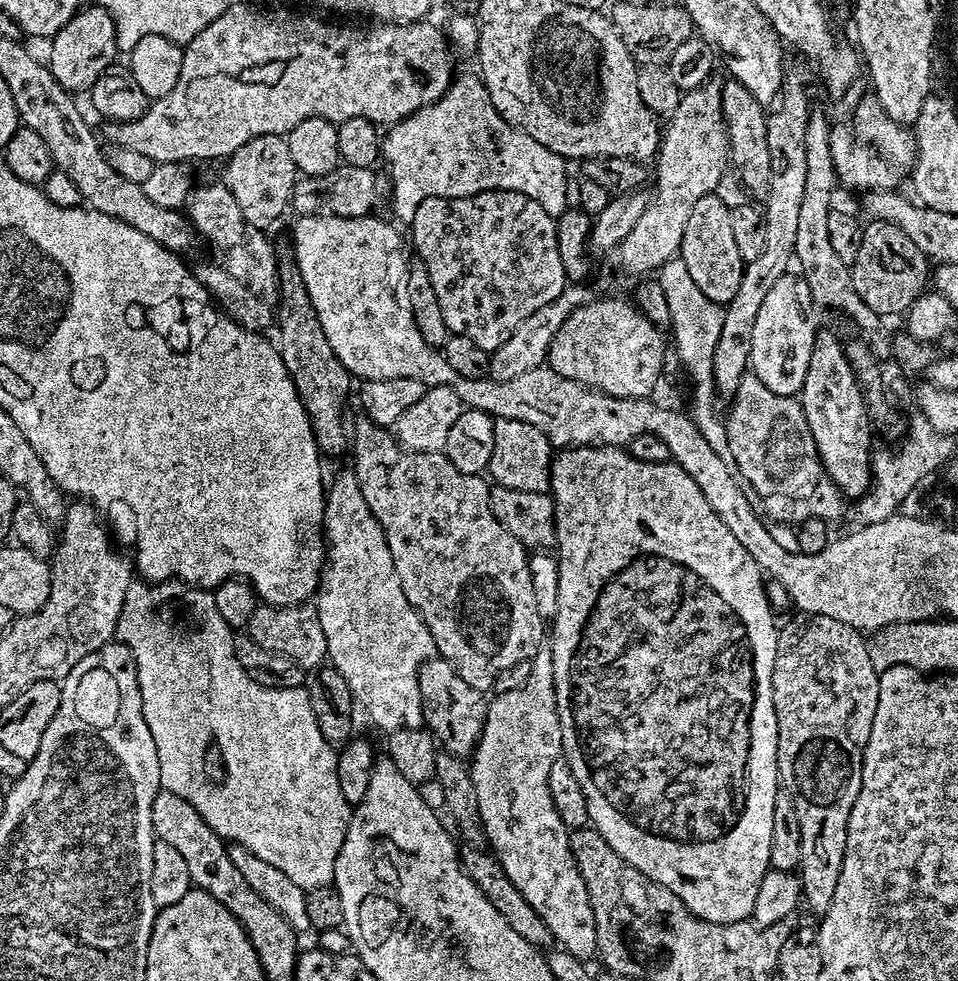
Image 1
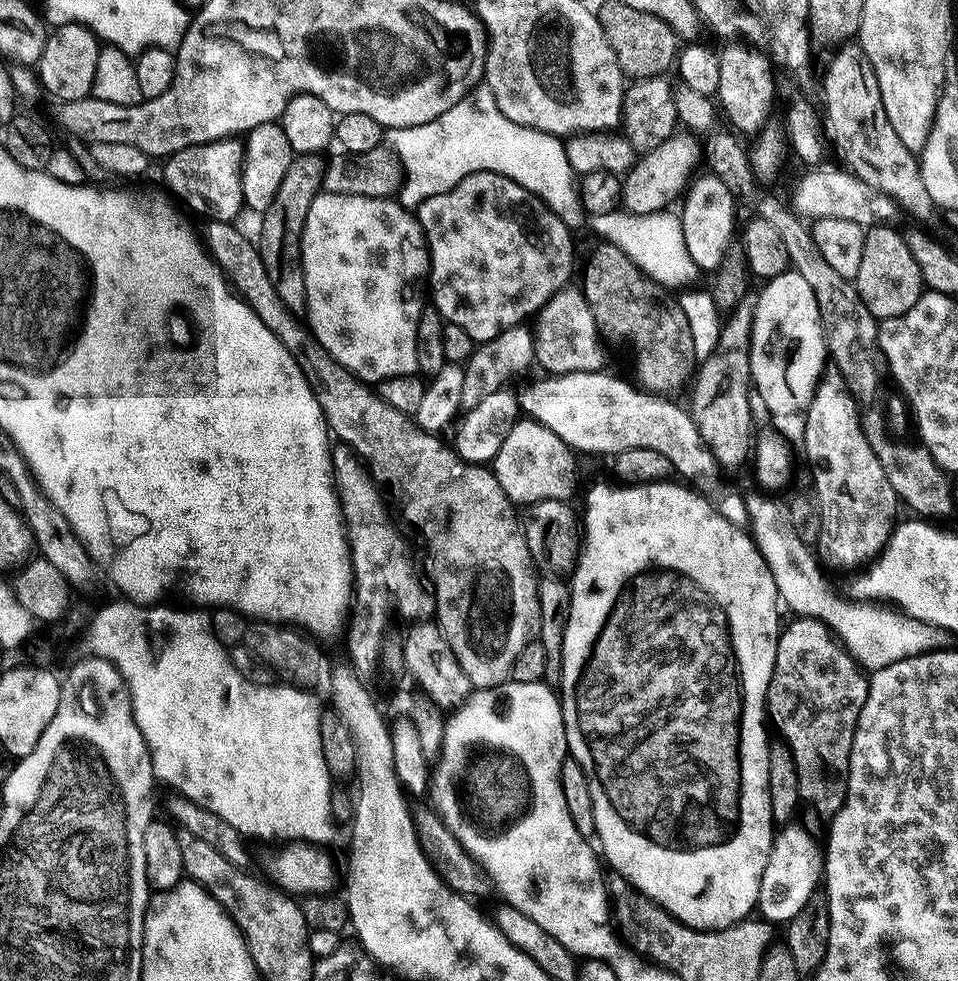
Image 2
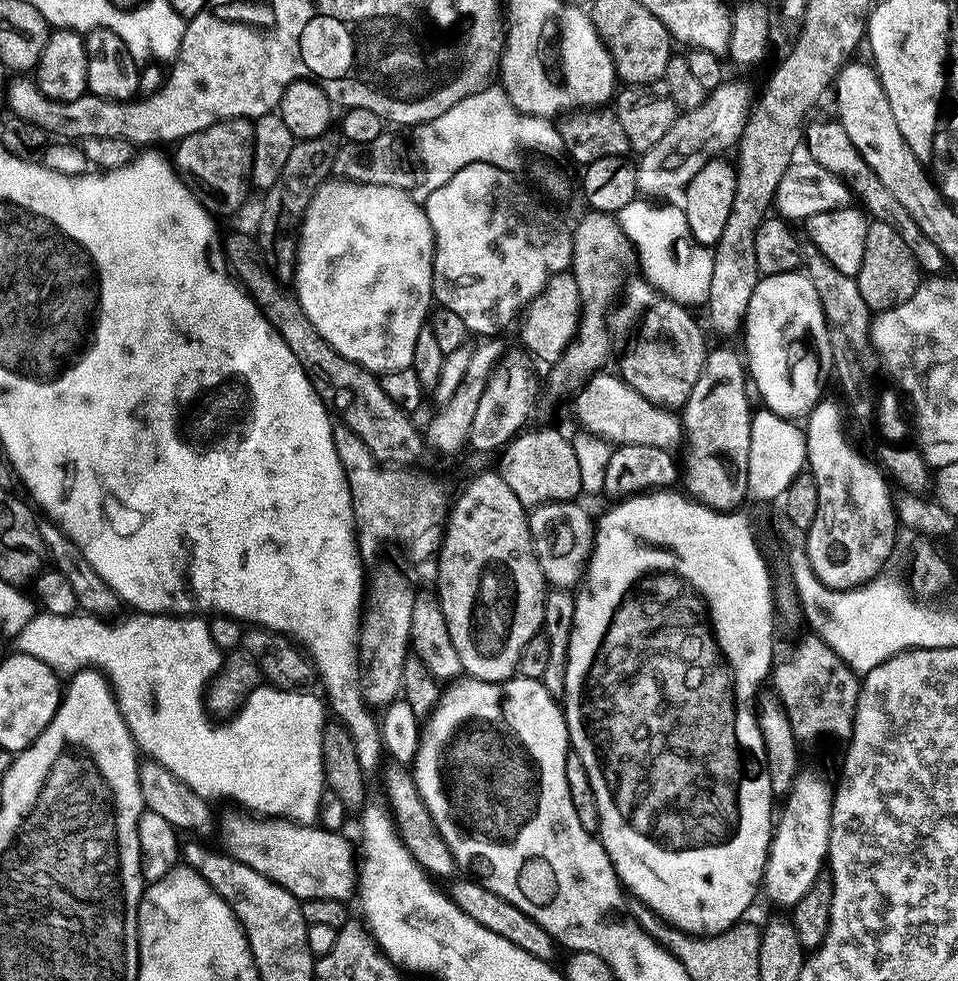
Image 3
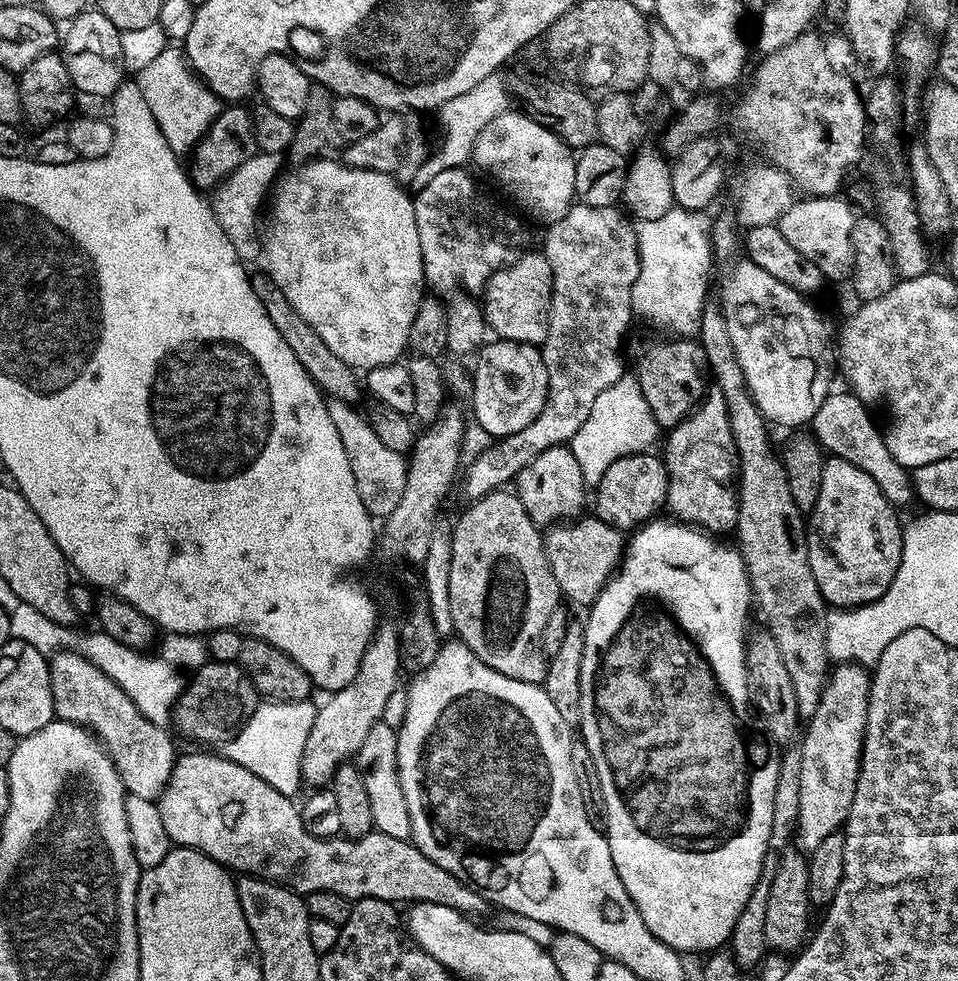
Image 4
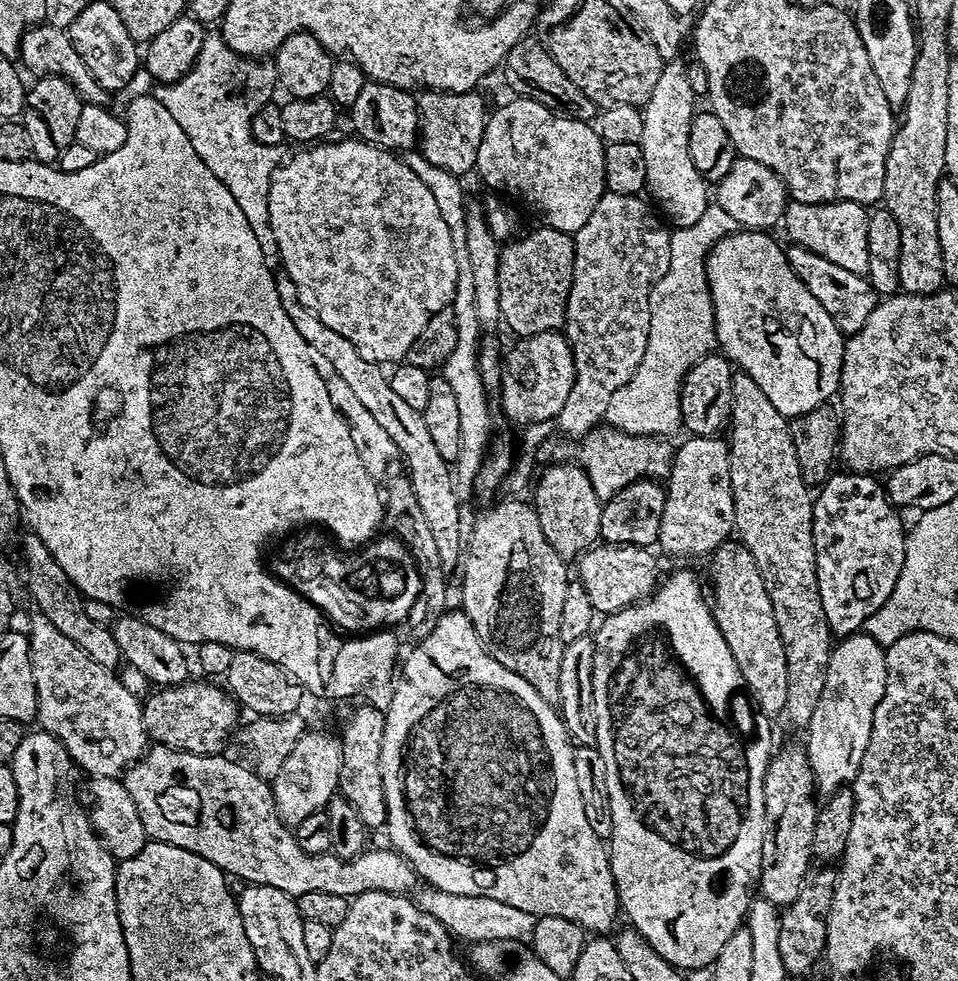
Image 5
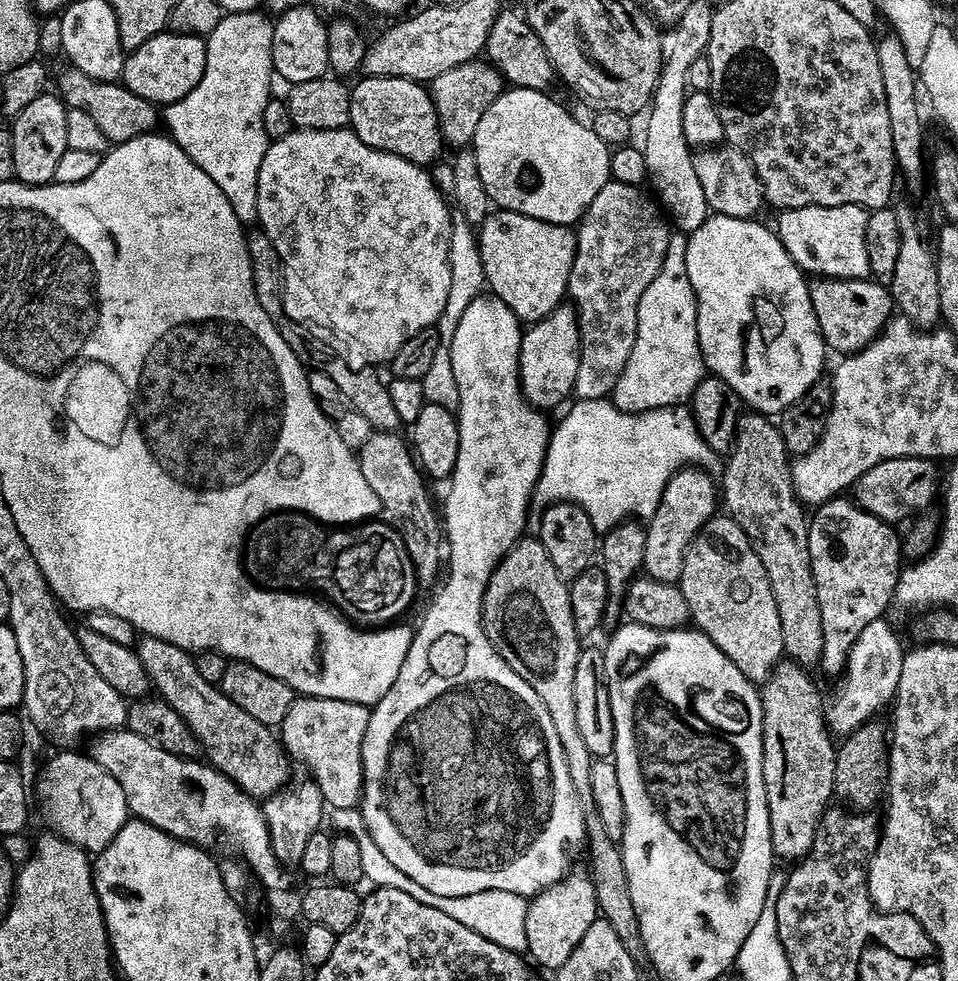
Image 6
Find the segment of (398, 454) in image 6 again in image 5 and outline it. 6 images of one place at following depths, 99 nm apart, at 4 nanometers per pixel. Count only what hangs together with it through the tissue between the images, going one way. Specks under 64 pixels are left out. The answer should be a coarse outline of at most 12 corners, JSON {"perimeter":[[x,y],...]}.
{"perimeter":[[407,475],[387,477],[387,531],[420,572],[407,627],[421,640],[447,611],[445,565]]}

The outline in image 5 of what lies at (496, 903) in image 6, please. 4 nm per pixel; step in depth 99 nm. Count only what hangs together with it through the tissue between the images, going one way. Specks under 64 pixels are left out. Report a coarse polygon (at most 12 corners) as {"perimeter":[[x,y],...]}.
{"perimeter":[[424,886],[420,909],[457,939],[513,943],[531,937],[537,919],[485,896]]}

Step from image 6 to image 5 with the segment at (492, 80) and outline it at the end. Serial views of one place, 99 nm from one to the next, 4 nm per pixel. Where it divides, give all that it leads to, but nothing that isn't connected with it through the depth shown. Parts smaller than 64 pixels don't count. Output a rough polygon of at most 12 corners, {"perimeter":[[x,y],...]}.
{"perimeter":[[476,90],[417,95],[420,151],[475,169],[488,109]]}

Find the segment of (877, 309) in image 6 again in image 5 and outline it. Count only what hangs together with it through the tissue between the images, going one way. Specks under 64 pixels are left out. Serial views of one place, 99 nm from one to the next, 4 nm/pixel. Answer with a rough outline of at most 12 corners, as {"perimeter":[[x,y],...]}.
{"perimeter":[[792,244],[794,274],[840,333],[878,303],[867,275]]}

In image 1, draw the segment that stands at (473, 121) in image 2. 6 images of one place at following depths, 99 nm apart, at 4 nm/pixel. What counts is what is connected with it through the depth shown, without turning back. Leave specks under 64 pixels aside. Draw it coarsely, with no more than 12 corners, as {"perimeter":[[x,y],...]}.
{"perimeter":[[476,74],[391,125],[391,215],[494,188],[570,207],[565,157]]}

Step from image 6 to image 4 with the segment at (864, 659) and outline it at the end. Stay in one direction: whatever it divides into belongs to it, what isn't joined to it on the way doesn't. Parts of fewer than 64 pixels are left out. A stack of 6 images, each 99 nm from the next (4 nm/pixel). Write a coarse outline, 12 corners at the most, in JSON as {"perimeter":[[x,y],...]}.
{"perimeter":[[831,669],[807,721],[795,839],[843,825],[864,749],[870,672]]}

